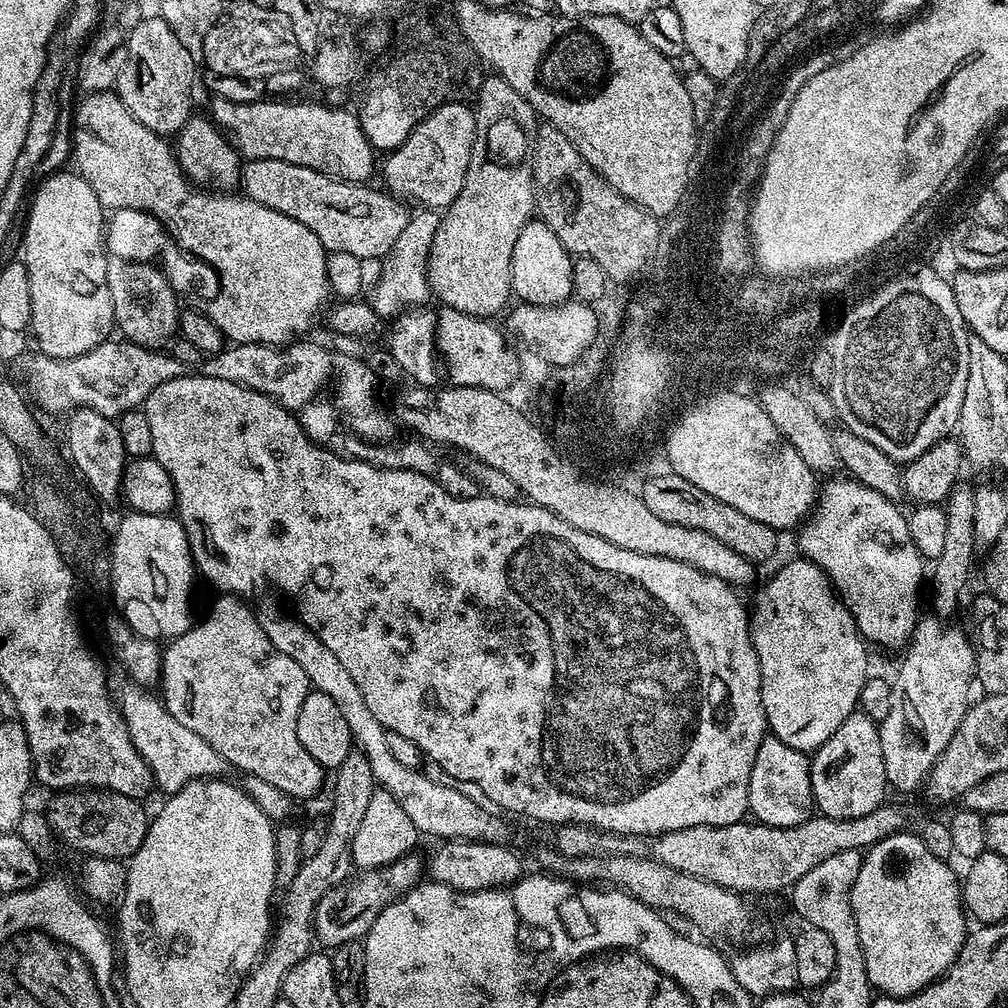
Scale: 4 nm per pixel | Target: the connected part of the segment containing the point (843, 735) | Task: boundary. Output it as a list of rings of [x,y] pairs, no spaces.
[[[862,711],[851,712],[830,734],[830,738],[811,757],[812,799],[819,815],[830,819],[852,820],[862,818],[885,803],[884,791],[890,785],[883,762],[882,743],[879,741],[877,721]]]

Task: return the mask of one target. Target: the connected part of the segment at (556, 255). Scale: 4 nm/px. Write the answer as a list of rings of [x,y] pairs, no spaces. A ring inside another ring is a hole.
[[[539,218],[529,219],[514,242],[512,291],[525,304],[561,305],[572,292],[573,257],[550,226]]]

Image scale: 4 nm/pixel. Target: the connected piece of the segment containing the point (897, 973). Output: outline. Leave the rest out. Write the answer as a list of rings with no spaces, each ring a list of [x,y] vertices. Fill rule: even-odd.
[[[899,834],[886,837],[885,840],[878,841],[878,843],[869,847],[863,853],[861,869],[858,870],[857,880],[853,884],[851,899],[854,918],[857,920],[858,934],[861,938],[862,950],[865,952],[866,970],[873,989],[878,990],[878,988],[881,988],[881,993],[891,997],[912,996],[941,979],[948,968],[954,964],[965,940],[966,927],[964,928],[964,920],[966,921],[966,909],[962,903],[962,884],[958,876],[956,880],[955,874],[952,873],[952,866],[949,861],[934,858],[934,854],[930,854],[930,850],[926,850],[926,846],[922,846],[919,835],[916,834]]]

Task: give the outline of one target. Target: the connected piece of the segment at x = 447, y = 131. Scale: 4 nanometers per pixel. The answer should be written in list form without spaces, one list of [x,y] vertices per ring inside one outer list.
[[[454,103],[441,105],[421,121],[384,164],[387,187],[393,193],[406,192],[421,200],[425,209],[443,210],[452,205],[462,190],[470,166],[470,154],[476,141],[476,114],[471,107]]]

